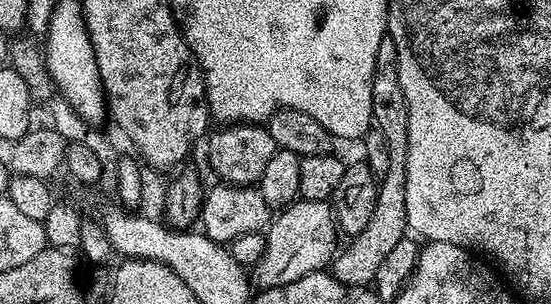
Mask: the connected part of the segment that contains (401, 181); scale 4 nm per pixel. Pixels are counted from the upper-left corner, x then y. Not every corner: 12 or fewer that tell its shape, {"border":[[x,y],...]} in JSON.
{"border":[[395,40],[379,44],[372,125],[391,164],[377,182],[367,228],[334,257],[347,288],[376,283],[406,237],[407,96]]}

